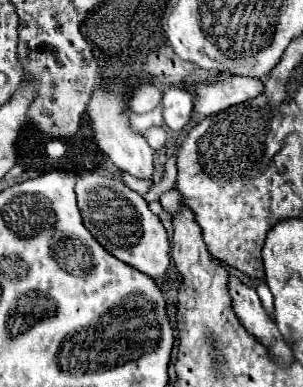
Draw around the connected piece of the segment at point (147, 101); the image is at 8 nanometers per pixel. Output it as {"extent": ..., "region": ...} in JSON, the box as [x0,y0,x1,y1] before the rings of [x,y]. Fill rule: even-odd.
{"extent":[130,84,162,114],"region":[[[146,84],[146,86],[138,86],[134,96],[130,98],[130,108],[136,112],[136,114],[144,114],[144,112],[150,112],[154,110],[154,106],[162,100],[162,94],[152,86],[152,84]]]}

